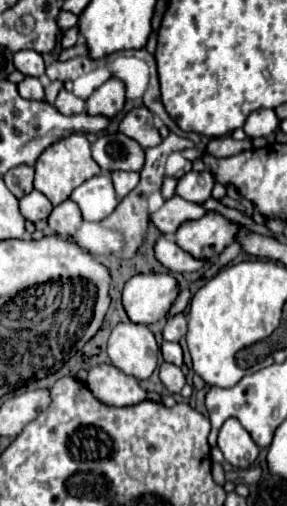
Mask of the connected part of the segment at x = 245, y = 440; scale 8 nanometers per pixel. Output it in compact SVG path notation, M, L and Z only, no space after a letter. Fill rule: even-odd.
M228 418L220 428L218 448L232 466L242 470L246 470L258 458L260 452L258 444L252 440L252 436L242 428L242 424L236 418Z

